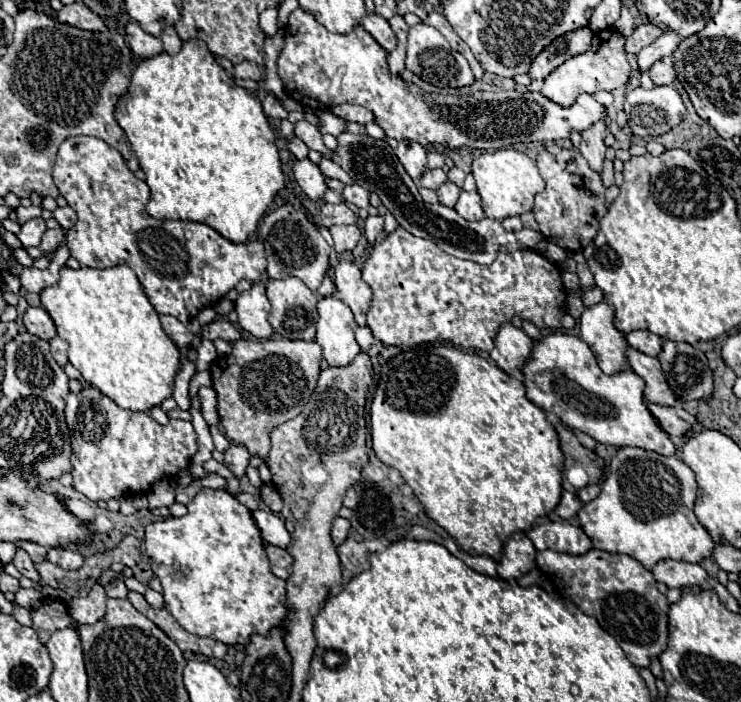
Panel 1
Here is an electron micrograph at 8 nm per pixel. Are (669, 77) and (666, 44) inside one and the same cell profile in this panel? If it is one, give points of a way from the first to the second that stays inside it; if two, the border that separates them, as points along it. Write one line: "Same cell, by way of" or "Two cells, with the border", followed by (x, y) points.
Two cells, with the border (648, 72), (649, 69), (653, 66), (653, 63), (660, 61), (661, 59), (663, 59), (663, 57), (672, 56)

